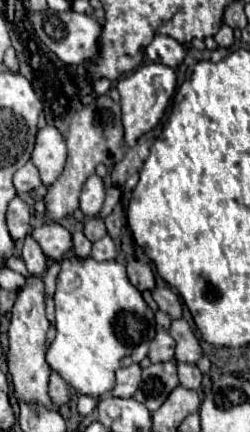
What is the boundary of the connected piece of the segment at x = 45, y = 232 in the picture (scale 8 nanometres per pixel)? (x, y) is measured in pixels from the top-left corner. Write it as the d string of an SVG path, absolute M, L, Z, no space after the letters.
M45 222L43 226L33 228L31 236L39 242L43 254L51 260L59 260L63 252L71 248L71 234L57 222Z

